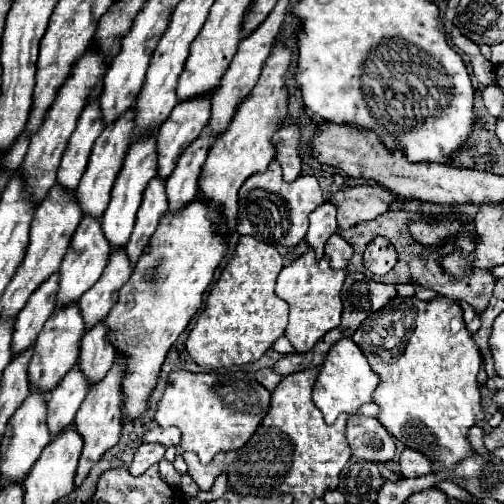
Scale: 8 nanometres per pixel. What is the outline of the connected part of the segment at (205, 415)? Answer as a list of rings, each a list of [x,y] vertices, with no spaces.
[[[233,369],[227,373],[189,373],[189,371],[173,371],[169,373],[169,381],[163,393],[163,399],[157,405],[155,421],[161,427],[177,427],[183,433],[181,439],[181,449],[183,451],[193,451],[199,455],[201,463],[209,463],[219,451],[233,451],[241,449],[257,431],[261,425],[263,417],[267,415],[271,405],[271,391],[267,391],[261,383],[255,379],[249,379],[245,371]]]

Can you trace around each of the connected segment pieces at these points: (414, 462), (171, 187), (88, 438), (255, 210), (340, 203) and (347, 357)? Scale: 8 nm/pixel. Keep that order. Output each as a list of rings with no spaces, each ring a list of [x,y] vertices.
[[[405,449],[399,457],[401,475],[403,477],[421,477],[425,473],[431,473],[431,463],[425,459],[425,455],[415,453],[413,449]]]
[[[205,131],[197,141],[189,145],[189,149],[179,157],[173,175],[167,179],[167,201],[169,201],[169,215],[175,215],[179,209],[197,201],[197,177],[201,173],[201,165],[205,163],[209,147],[215,143],[215,137]]]
[[[117,355],[113,367],[109,369],[109,373],[105,375],[103,381],[99,381],[97,385],[91,385],[85,401],[81,403],[77,415],[75,415],[75,429],[83,439],[83,451],[79,457],[79,467],[77,467],[77,477],[75,477],[75,485],[79,487],[83,483],[83,479],[89,475],[91,467],[105,455],[105,451],[109,451],[113,445],[117,445],[119,437],[121,437],[121,401],[123,401],[123,393],[121,393],[121,377],[123,377],[123,357]]]
[[[273,161],[265,173],[255,173],[241,187],[241,191],[239,191],[239,225],[237,225],[237,233],[257,237],[257,239],[261,239],[269,245],[275,245],[275,247],[285,247],[285,249],[295,247],[305,239],[305,233],[307,233],[307,227],[309,227],[309,213],[313,213],[323,203],[325,203],[323,191],[321,191],[321,187],[319,187],[319,183],[313,175],[301,175],[301,177],[297,177],[297,181],[285,183],[283,177],[281,177],[281,165],[277,165],[277,161]]]
[[[361,185],[361,187],[341,189],[333,193],[329,201],[337,207],[337,223],[339,231],[343,231],[385,213],[393,203],[393,197],[381,185],[375,187]]]
[[[343,337],[329,349],[319,369],[313,387],[313,401],[325,415],[325,423],[333,423],[339,413],[355,413],[363,403],[369,403],[373,389],[377,387],[377,381],[379,377],[371,371],[367,357],[361,353],[361,349],[349,337]]]

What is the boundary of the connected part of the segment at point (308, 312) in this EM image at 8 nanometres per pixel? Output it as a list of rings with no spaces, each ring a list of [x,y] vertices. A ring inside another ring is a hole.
[[[309,249],[303,257],[293,261],[289,267],[283,267],[275,293],[289,303],[289,325],[285,329],[285,337],[291,341],[297,353],[307,353],[327,331],[339,327],[343,303],[341,303],[341,287],[347,271],[333,271],[329,267],[329,259],[315,259],[313,249]]]

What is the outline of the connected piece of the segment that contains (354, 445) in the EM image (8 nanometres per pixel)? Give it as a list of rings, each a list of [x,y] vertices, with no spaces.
[[[351,415],[345,437],[351,453],[363,461],[389,463],[395,457],[395,439],[375,417]]]

